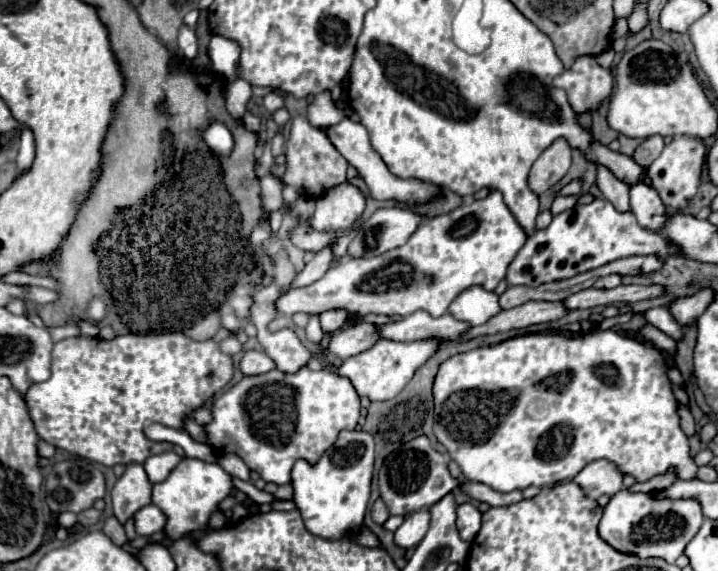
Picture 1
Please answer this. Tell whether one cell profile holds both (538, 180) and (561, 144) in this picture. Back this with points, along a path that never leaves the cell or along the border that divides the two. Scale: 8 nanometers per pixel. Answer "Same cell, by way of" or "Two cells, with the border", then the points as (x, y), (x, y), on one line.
Same cell, by way of (539, 169)

